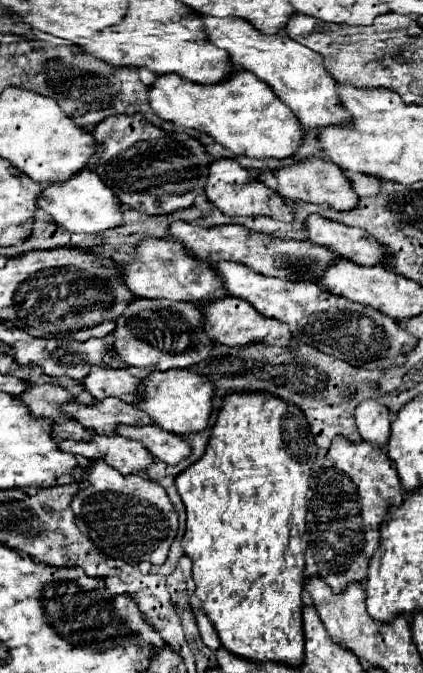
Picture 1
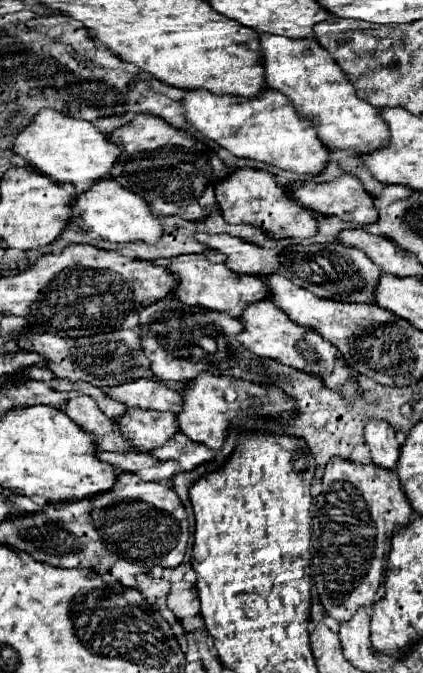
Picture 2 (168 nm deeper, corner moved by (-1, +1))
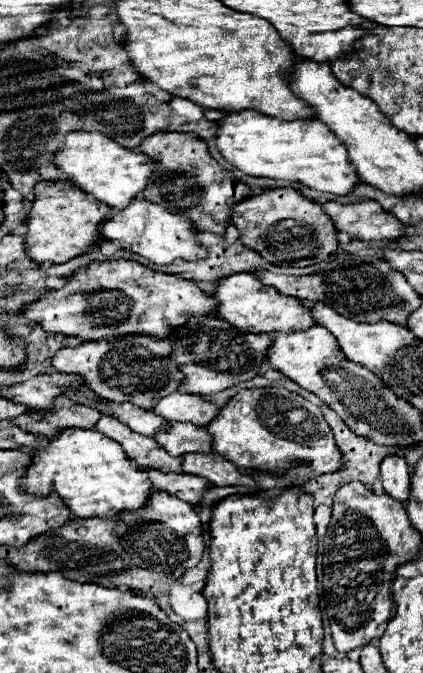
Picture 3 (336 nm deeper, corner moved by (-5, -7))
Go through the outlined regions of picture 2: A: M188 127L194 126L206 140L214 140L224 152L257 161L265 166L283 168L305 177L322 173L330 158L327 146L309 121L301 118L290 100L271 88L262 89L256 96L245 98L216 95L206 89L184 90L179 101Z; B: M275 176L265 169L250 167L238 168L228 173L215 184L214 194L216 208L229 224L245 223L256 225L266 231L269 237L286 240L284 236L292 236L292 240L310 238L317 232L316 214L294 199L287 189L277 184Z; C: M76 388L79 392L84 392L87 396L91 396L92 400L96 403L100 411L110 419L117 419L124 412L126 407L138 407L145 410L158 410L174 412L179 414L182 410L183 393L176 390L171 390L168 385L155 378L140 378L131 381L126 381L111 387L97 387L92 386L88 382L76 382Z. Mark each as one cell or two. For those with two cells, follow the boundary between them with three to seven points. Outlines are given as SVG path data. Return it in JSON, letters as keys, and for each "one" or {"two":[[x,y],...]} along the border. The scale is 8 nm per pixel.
{"A":"one","B":"one","C":{"two":[[103,387],[103,391],[109,397],[120,401],[126,406]]}}

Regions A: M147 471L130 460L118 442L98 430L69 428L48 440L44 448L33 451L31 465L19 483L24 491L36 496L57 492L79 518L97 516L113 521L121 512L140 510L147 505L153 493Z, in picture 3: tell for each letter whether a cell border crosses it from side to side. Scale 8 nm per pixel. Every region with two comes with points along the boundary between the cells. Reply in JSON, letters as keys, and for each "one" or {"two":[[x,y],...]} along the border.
{"A":"one"}

